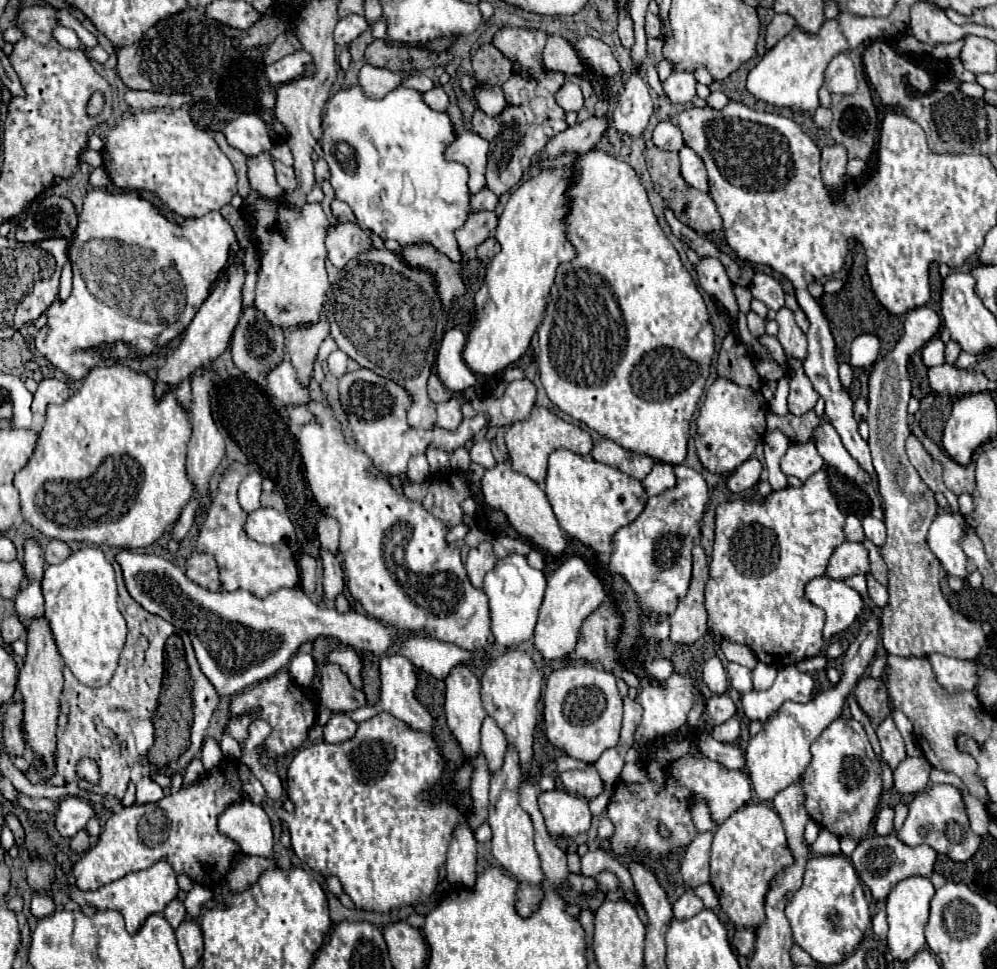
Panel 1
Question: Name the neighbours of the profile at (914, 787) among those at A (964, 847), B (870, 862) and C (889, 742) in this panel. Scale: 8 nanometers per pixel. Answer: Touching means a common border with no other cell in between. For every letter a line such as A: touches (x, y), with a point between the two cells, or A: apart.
A: touches (923, 789)
B: apart
C: touches (900, 762)

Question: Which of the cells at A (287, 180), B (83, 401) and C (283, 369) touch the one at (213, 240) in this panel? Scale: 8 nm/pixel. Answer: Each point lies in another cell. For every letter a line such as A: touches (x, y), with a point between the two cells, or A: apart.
A: apart
B: touches (93, 366)
C: apart

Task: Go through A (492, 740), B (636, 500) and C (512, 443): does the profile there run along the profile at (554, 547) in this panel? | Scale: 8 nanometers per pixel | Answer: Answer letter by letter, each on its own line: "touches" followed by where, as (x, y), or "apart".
A: apart
B: touches (554, 512)
C: touches (521, 473)

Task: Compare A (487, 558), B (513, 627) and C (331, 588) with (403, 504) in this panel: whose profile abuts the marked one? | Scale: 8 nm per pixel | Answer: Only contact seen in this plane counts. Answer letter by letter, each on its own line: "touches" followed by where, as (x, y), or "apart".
A: touches (469, 579)
B: touches (489, 612)
C: touches (342, 568)

